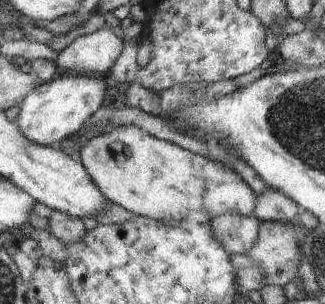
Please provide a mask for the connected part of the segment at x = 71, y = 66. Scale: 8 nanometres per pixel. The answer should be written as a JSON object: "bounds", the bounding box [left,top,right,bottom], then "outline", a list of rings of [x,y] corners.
{"bounds":[56,27,124,74],"outline":[[[108,27],[76,38],[57,57],[56,65],[79,74],[108,73],[122,55],[124,40]]]}

